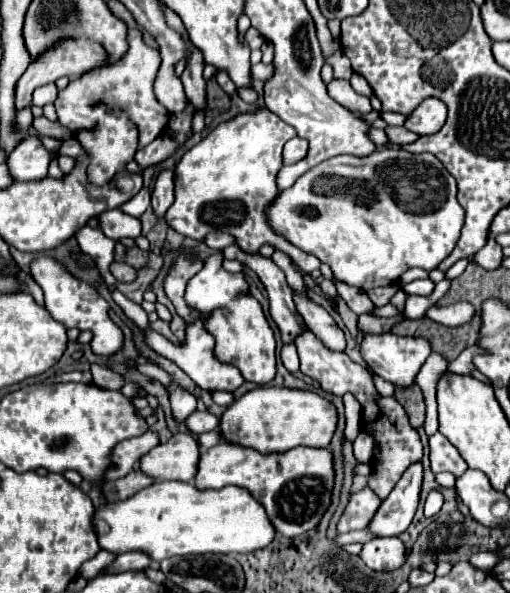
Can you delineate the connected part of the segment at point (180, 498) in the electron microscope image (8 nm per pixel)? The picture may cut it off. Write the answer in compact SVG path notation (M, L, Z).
M154 482L132 498L106 504L96 510L94 526L104 550L120 554L142 550L154 562L186 554L250 554L268 546L276 528L268 520L264 506L240 486L220 490L198 490L190 482Z

